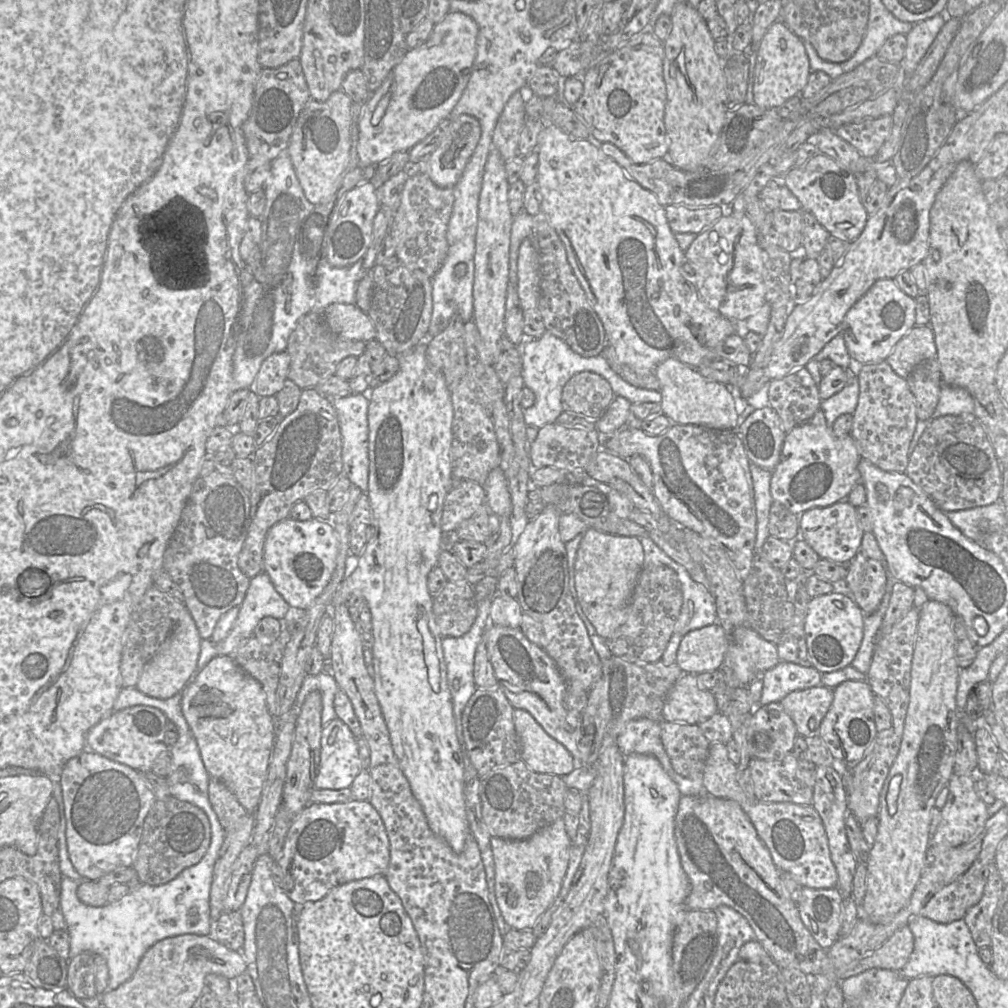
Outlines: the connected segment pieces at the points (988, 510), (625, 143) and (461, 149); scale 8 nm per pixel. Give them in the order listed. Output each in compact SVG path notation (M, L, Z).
M1000 501L987 506L944 512L967 538L982 543L983 528L1007 530L1007 518Z
M647 29L619 49L607 53L598 63L581 75L584 90L572 108L589 129L590 138L594 142L614 144L636 164L646 164L667 157L669 137L664 124L667 95L663 63L664 43L653 34L651 29Z
M462 114L451 121L445 139L426 159L431 180L441 188L454 188L481 137L475 117Z

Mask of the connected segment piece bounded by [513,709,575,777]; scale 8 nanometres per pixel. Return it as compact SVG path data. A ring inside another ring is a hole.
M514 709L513 721L521 743L521 760L530 770L563 777L575 769L571 753L549 736L529 712Z

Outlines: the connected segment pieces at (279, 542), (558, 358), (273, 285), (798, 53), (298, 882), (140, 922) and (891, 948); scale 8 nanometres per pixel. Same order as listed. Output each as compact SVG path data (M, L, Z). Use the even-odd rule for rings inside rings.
M289 516L274 524L267 533L264 544L264 572L269 575L276 591L291 607L307 609L330 581L336 567L337 555L337 533L329 523L314 517L298 521Z
M546 332L537 339L525 339L521 347L522 377L526 387L535 395L534 404L523 410L524 421L527 426L542 428L557 422L563 412L561 396L568 380L583 371L594 372L605 378L611 385L613 393L630 401L631 404L653 402L661 404L661 391L647 390L635 387L622 379L608 364L602 355L583 357L574 352L564 341L555 335Z
M281 152L272 161L269 177L263 190L266 195L266 205L264 212L259 217L262 225L261 241L259 246L250 252L247 260L244 261L253 278L242 291L241 307L234 328L232 377L235 390L251 388L262 362L274 353L287 350L289 336L302 316L309 312L323 313L327 306L334 303L355 304L357 283L365 274L363 273L363 257L355 264L344 268L334 267L328 260L324 260L318 265L315 275L306 273L301 227L303 220L310 214L315 205L305 197L288 152Z
M782 20L774 22L758 45L754 69L753 100L760 108L778 108L788 99L800 95L811 73L809 58L803 40L798 37Z
M368 800L310 802L294 818L277 860L283 879L281 890L299 906L321 900L335 887L353 880L385 875L389 865L389 839L383 821Z
M210 803L207 805L207 818L210 823L210 845L203 858L195 865L184 869L176 878L163 885L149 885L135 880L129 884L131 890L128 894L116 902L106 903L104 906L89 906L81 902L77 896L79 883L71 878L63 877L61 883L61 896L59 910L66 921L66 930L70 938L69 959L81 953L94 953L103 956L108 966L107 990L114 990L122 983L129 980L139 965L146 951L156 942L168 937L193 934L208 936L211 933L212 921L210 919L210 888L213 878L213 869L218 852L224 842L226 833L221 827L216 813ZM191 909L196 909L198 921L195 924L189 922Z
M707 793L702 794L702 795L689 795L689 796L682 795L679 801L677 813L675 816L674 833L675 833L675 839L677 843L680 860L681 860L681 865L690 883L690 892L685 900L685 907L687 909L714 910L718 906L725 905L725 906L728 906L734 909L747 920L747 922L749 923L749 925L751 926L755 934L755 939L763 946L763 948L772 958L772 960L780 967L780 969L786 968L786 967L792 967L792 968L799 969L805 975L826 974L829 976L836 976L836 982L840 983L842 980L848 977L857 975L871 968L882 968L882 969L900 971L904 967L904 965L907 963L914 948L914 937L913 937L911 930L909 930L908 925L905 925L899 928L879 948L875 949L868 955L860 958L851 967L845 970L836 970L835 966L833 965L833 962L830 960L830 958L827 955L827 949L822 948L815 941L815 939L812 937L808 929L805 927L805 925L801 921L801 918L799 916L798 905L790 898L789 893L786 891L783 885L783 882L781 880L780 870L774 864L769 850L766 848L762 840L759 838L757 834L757 830L752 824L748 815L744 812L744 810L741 808L741 806L736 801L732 799L715 797Z

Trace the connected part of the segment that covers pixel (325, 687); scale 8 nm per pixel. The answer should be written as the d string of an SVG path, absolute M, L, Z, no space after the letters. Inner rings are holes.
M329 666L318 675L306 675L297 693L295 709L300 710L307 695L312 691L319 691L322 698L321 722L323 727L337 718L333 701L339 686L330 672Z

